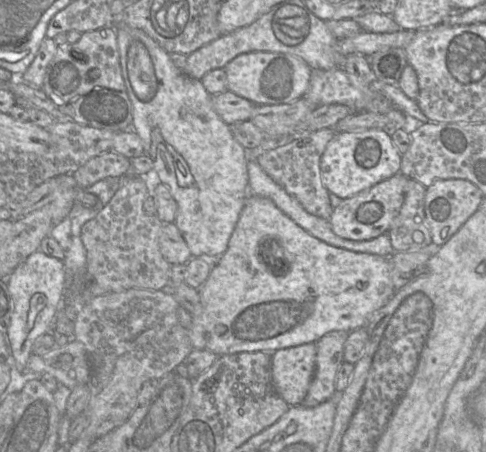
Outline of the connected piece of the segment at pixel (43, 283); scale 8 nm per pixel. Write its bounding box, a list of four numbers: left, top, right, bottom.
[6,250,65,372]

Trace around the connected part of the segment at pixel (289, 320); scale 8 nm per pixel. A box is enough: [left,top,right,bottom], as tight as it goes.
[188,194,396,356]

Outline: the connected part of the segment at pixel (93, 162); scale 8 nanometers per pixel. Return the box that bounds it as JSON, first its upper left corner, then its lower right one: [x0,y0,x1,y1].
[73,150,130,188]

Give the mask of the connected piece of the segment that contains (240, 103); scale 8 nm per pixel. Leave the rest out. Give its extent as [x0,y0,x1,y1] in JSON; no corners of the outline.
[212,91,255,125]

